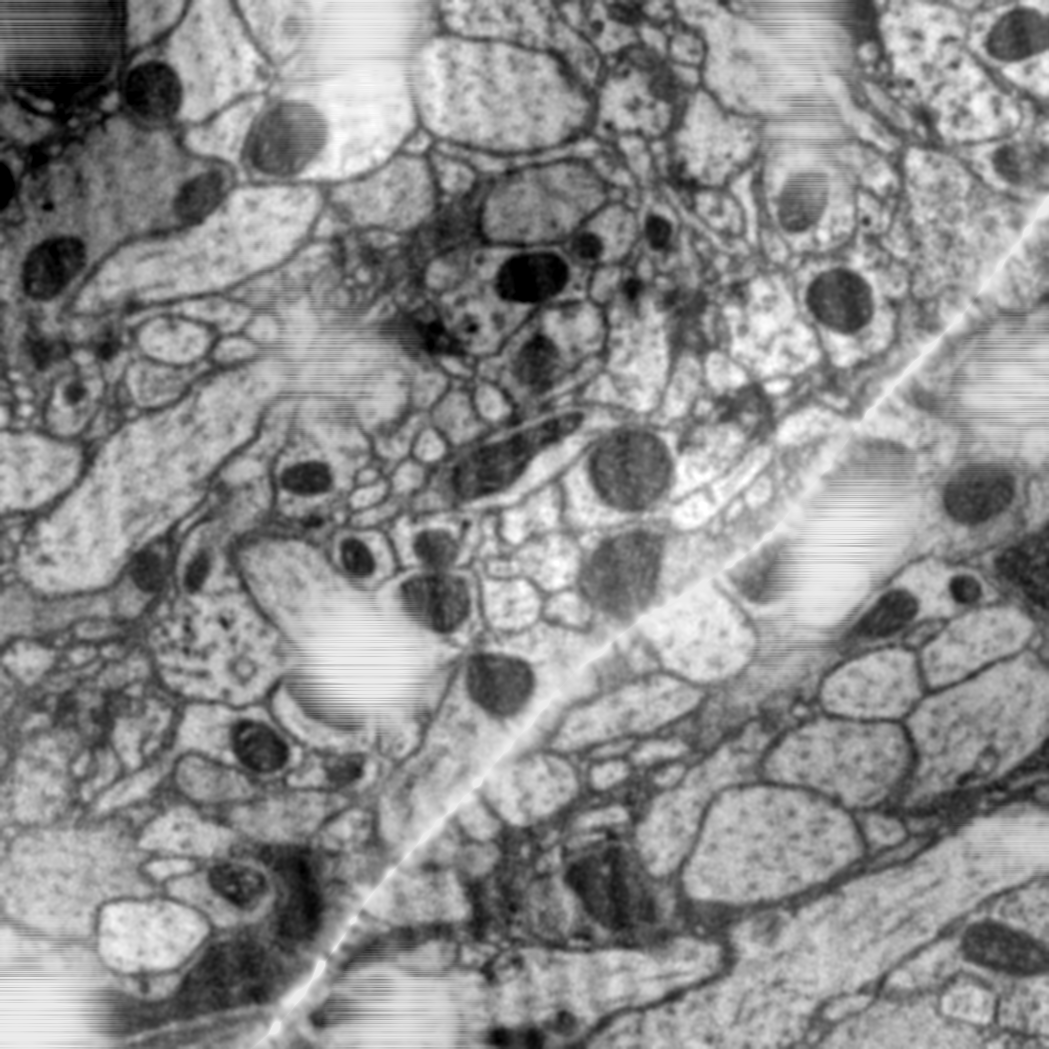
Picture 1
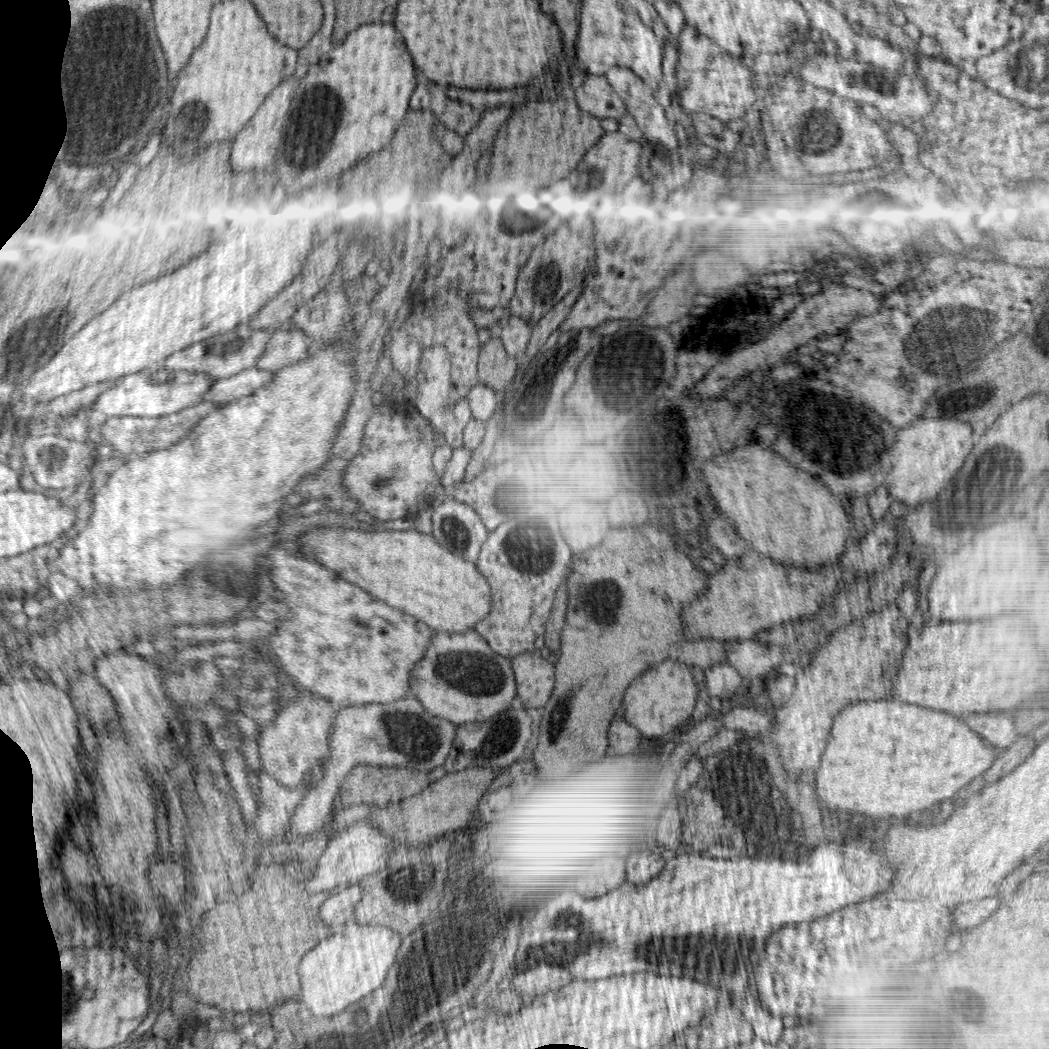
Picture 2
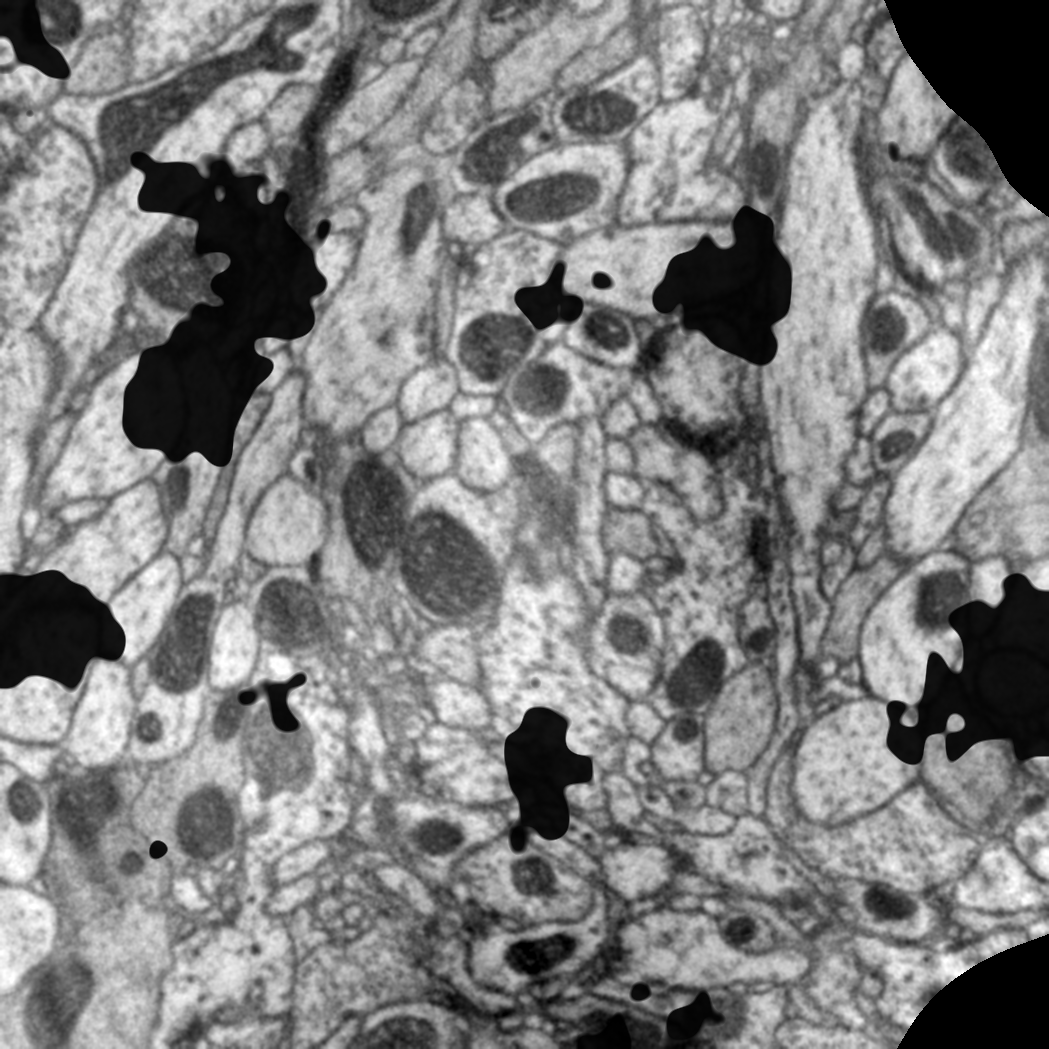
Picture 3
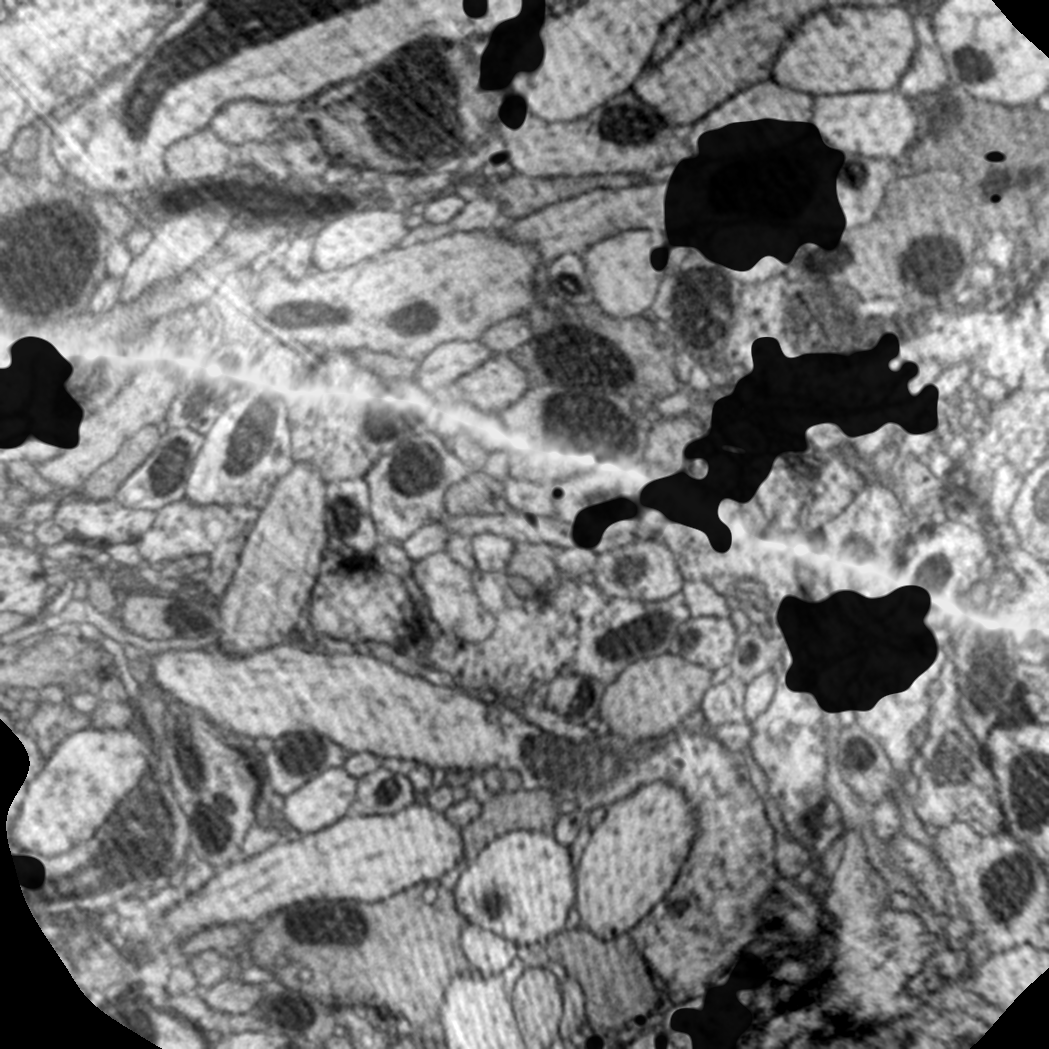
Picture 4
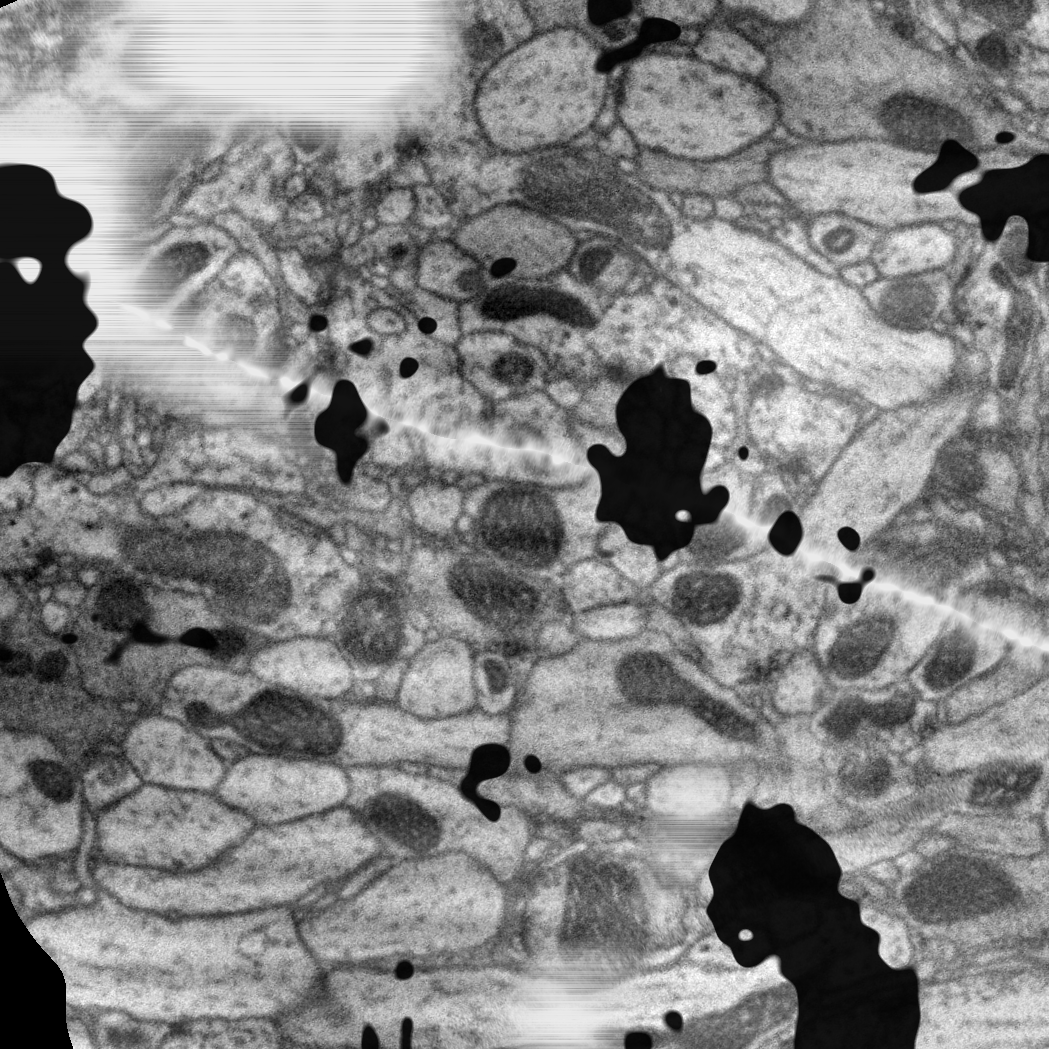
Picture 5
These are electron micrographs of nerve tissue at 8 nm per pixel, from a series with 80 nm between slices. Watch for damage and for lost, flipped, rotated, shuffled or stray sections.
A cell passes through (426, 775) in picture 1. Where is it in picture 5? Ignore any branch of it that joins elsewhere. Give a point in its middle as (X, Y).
(637, 700)

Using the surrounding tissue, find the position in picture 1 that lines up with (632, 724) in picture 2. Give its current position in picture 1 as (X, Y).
(487, 811)

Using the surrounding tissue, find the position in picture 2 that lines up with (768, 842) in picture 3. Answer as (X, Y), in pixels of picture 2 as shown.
(587, 29)

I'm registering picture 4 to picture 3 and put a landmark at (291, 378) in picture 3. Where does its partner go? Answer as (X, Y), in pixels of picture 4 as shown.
(486, 231)

